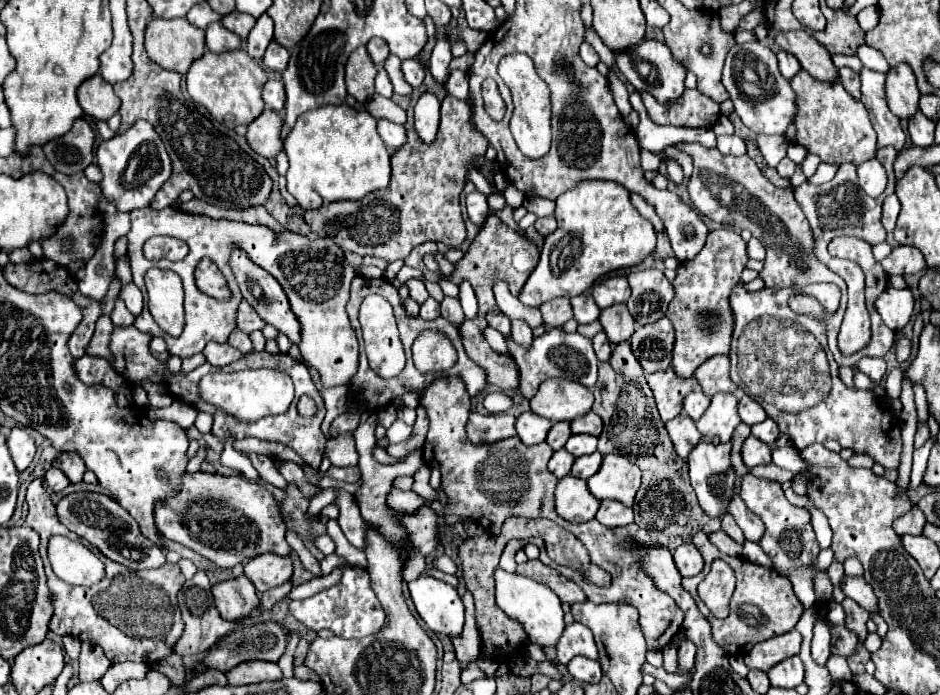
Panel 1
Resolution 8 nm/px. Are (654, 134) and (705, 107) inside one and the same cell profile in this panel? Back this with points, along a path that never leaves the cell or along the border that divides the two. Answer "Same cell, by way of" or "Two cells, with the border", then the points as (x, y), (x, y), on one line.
Two cells, with the border (641, 92), (648, 117), (658, 125), (713, 128)

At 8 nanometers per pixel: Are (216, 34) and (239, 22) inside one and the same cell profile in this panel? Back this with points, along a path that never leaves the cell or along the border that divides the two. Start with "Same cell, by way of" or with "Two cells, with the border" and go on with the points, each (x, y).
Two cells, with the border (221, 22), (221, 24), (228, 31), (231, 31), (232, 33), (239, 35), (240, 39), (243, 42)

